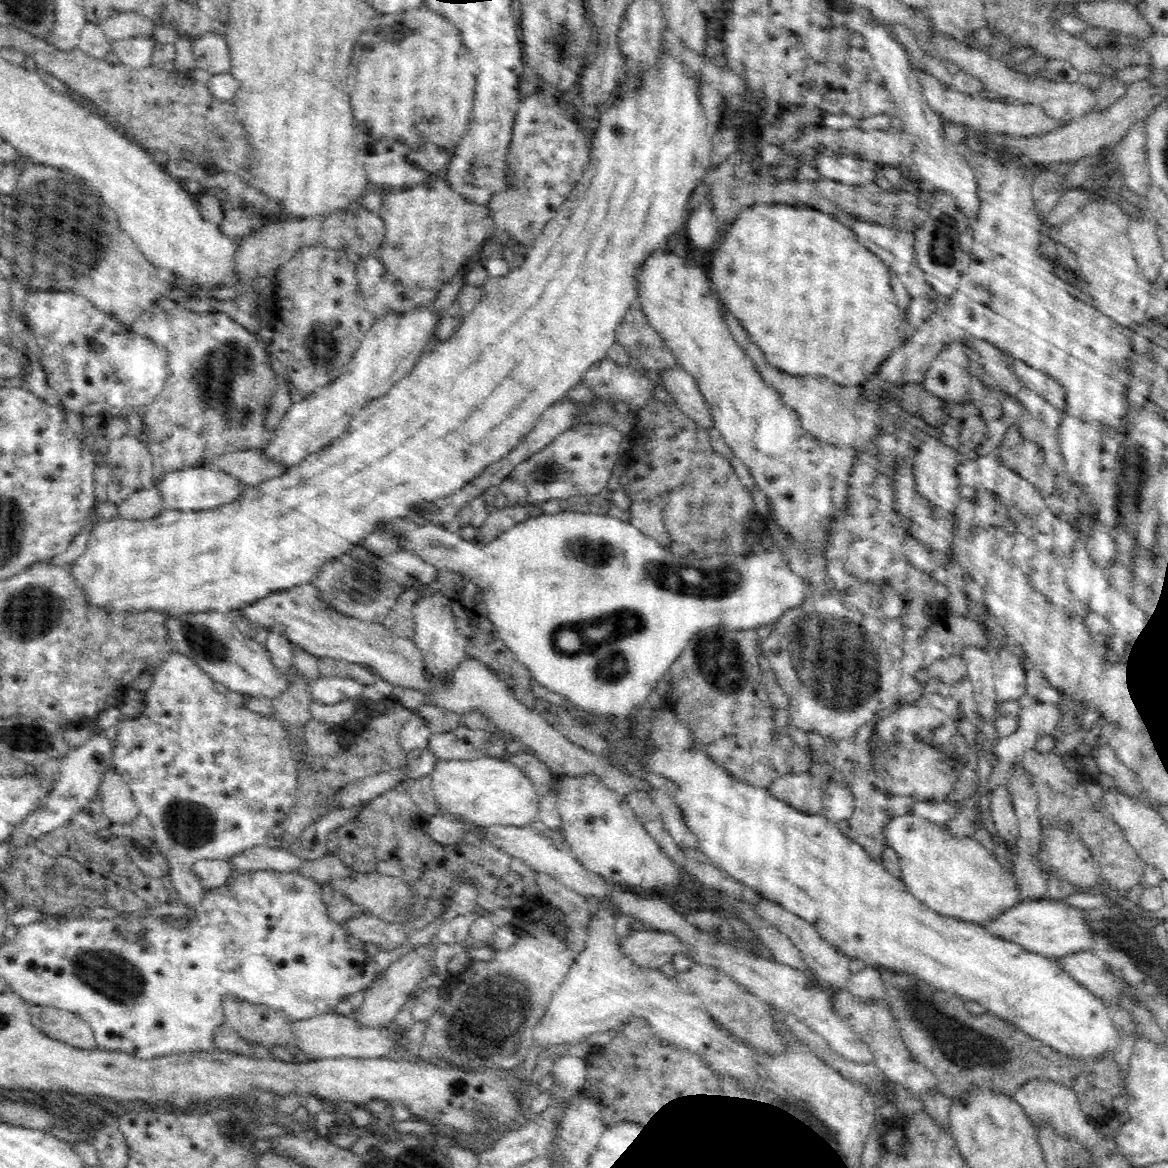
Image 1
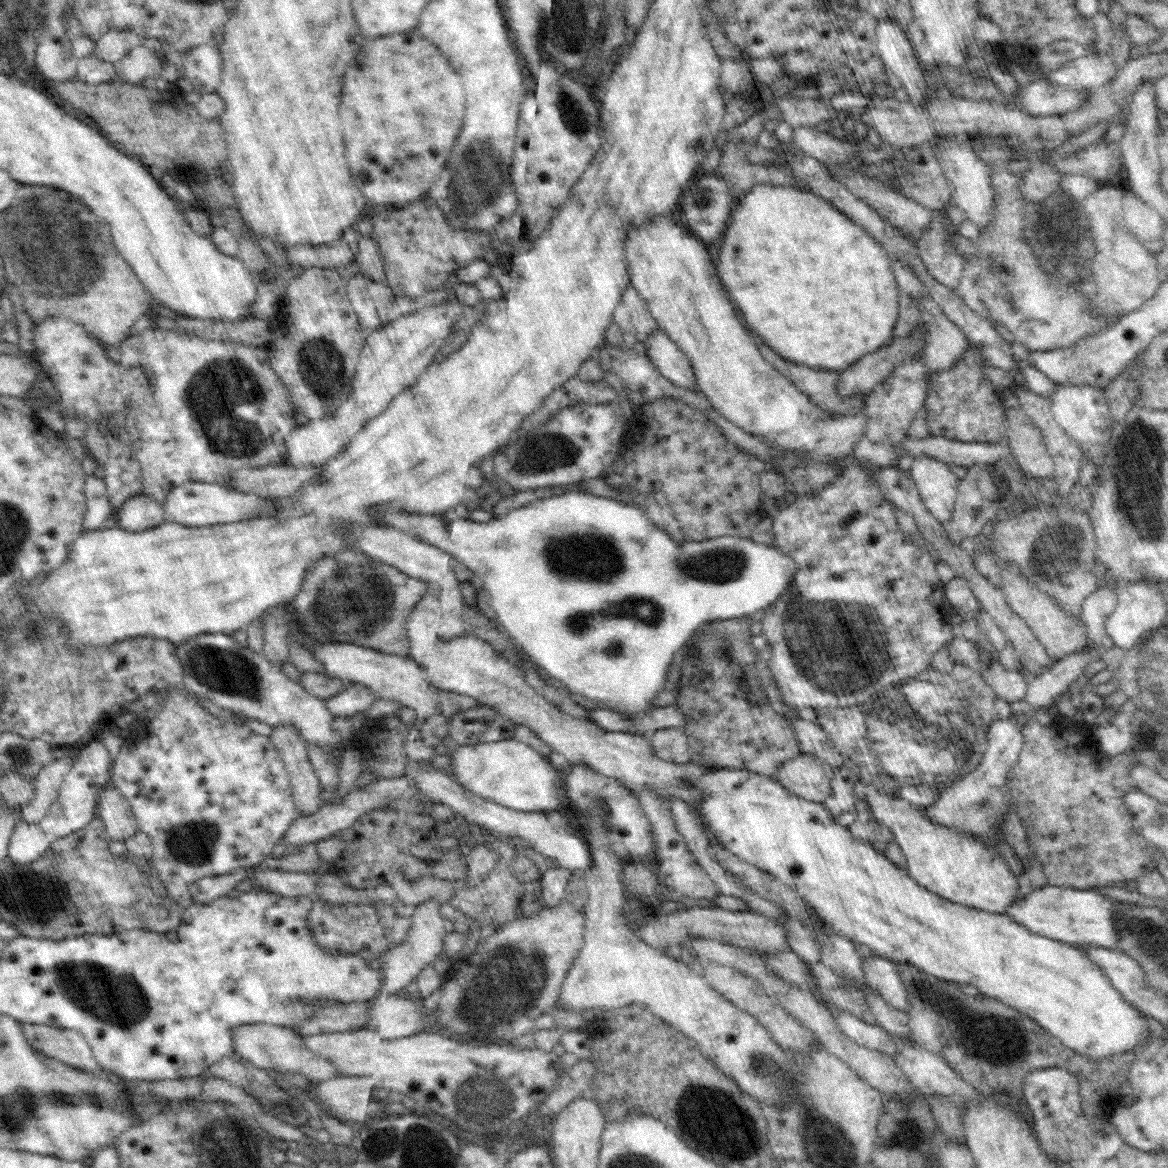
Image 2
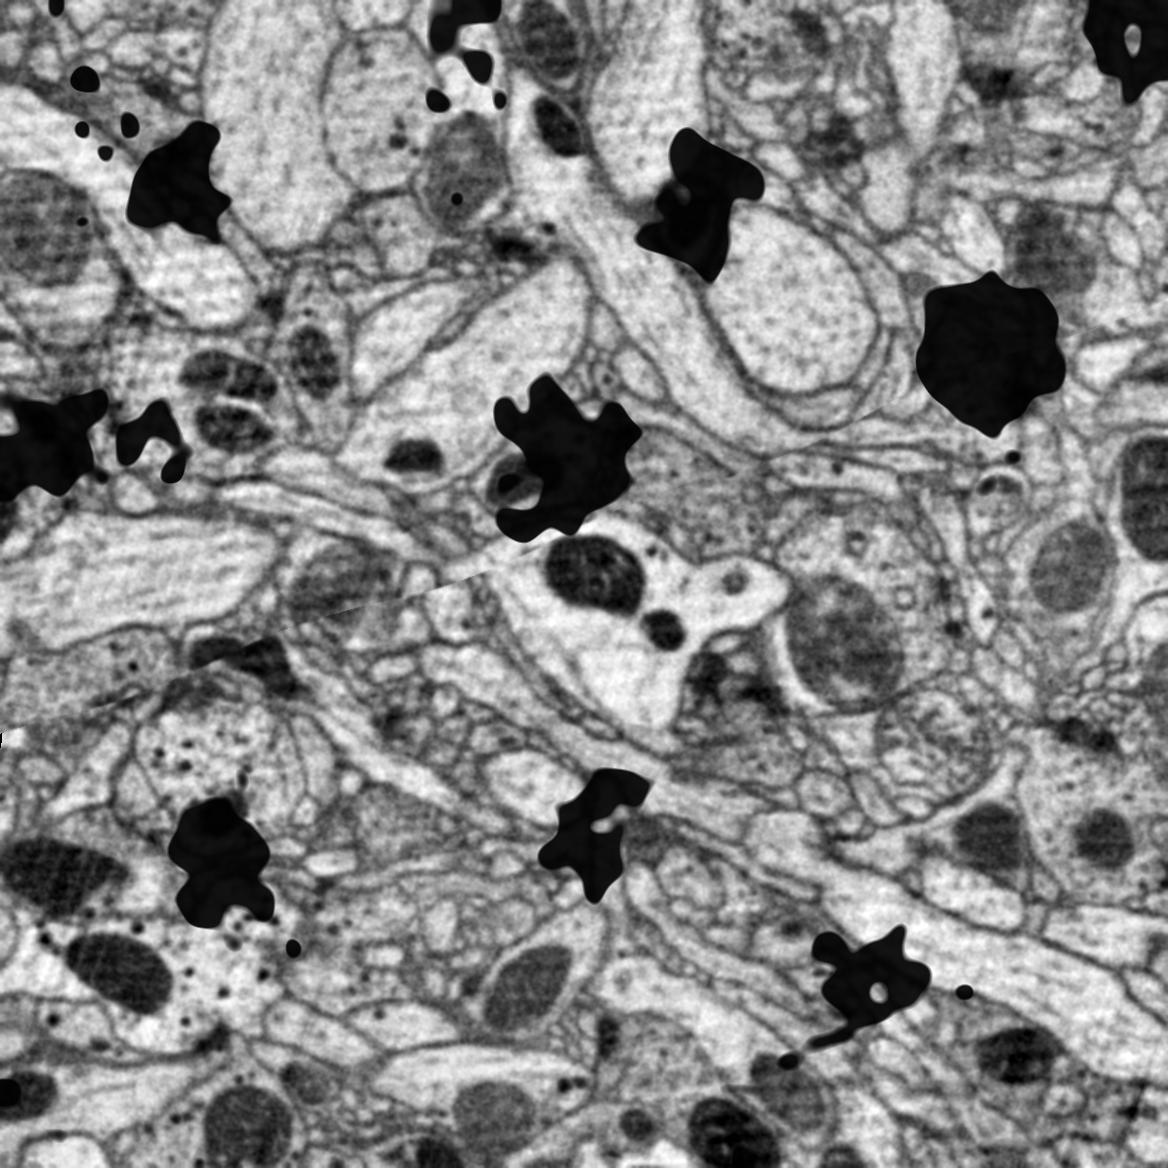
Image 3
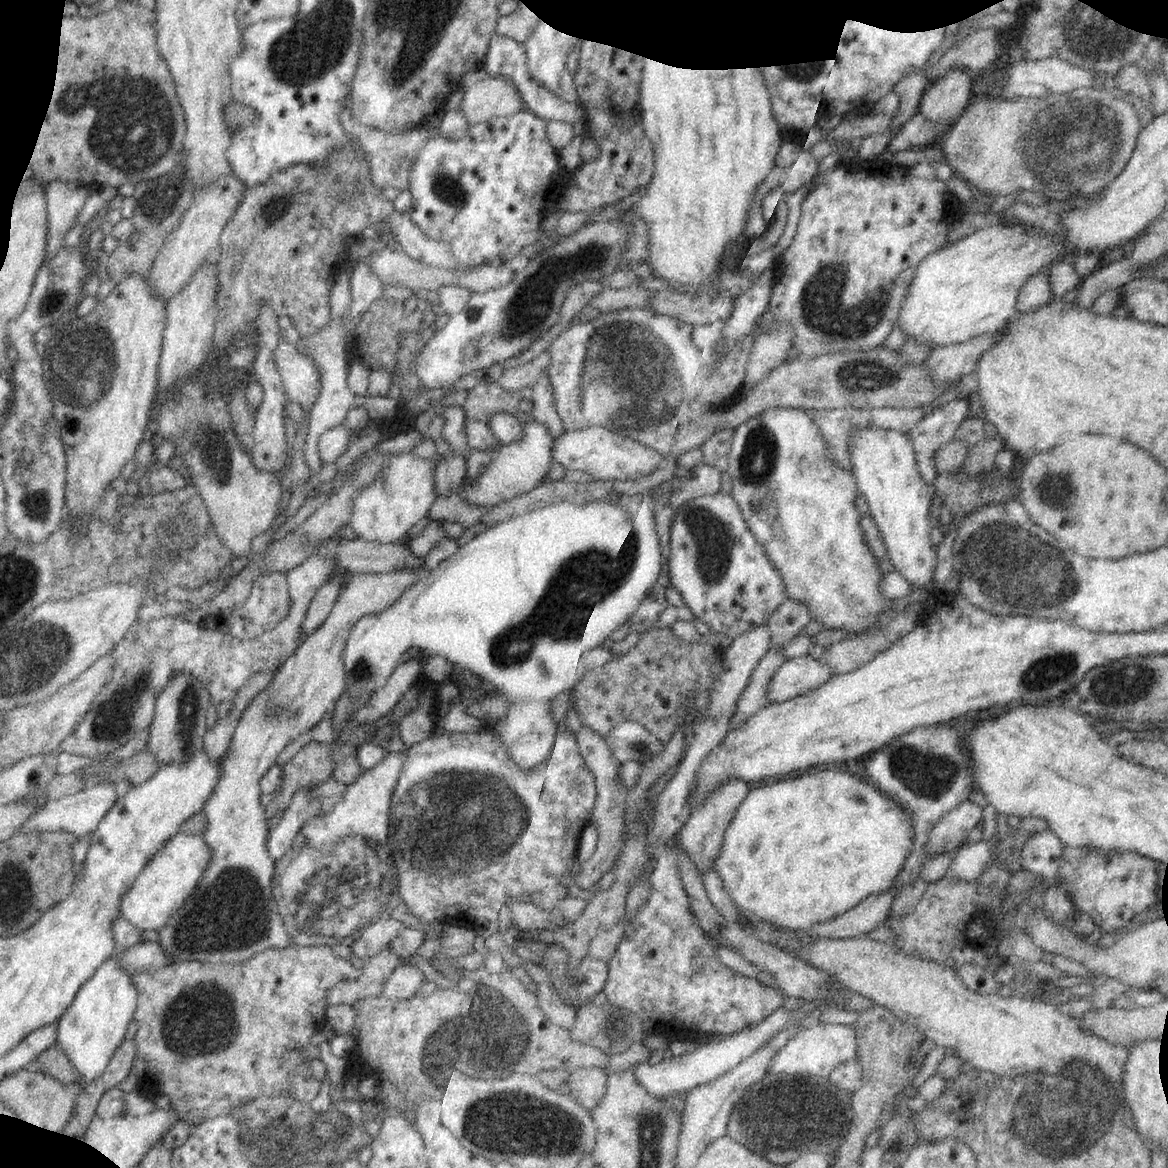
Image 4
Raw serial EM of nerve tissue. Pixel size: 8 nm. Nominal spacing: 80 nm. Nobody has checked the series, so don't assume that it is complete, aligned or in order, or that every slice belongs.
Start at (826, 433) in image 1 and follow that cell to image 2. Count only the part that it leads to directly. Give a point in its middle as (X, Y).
(819, 384)

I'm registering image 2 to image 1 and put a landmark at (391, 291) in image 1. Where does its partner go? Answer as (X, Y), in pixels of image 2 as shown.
(388, 309)

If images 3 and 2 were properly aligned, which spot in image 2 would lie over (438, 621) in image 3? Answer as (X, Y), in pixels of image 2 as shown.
(421, 644)

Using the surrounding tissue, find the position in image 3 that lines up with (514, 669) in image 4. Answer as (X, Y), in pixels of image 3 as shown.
(680, 624)

